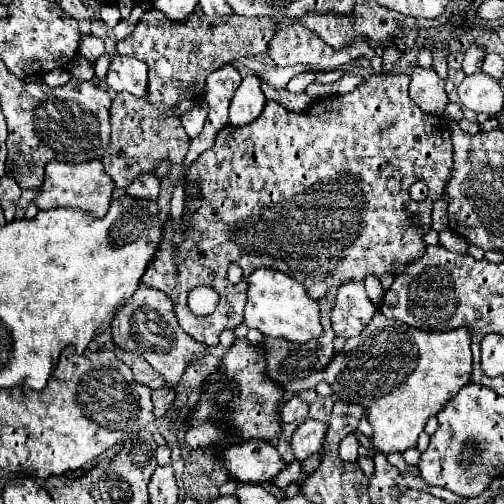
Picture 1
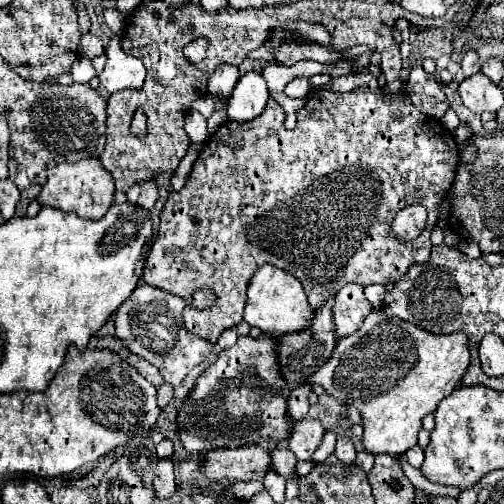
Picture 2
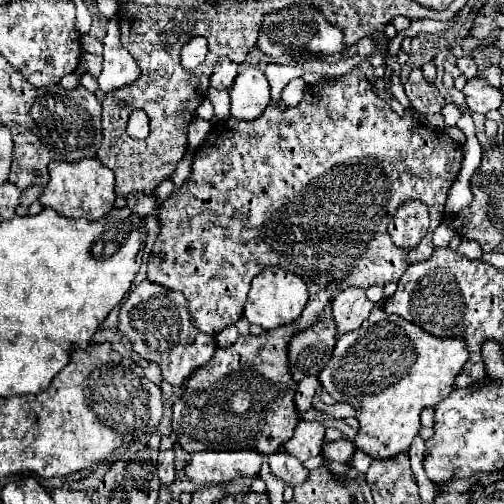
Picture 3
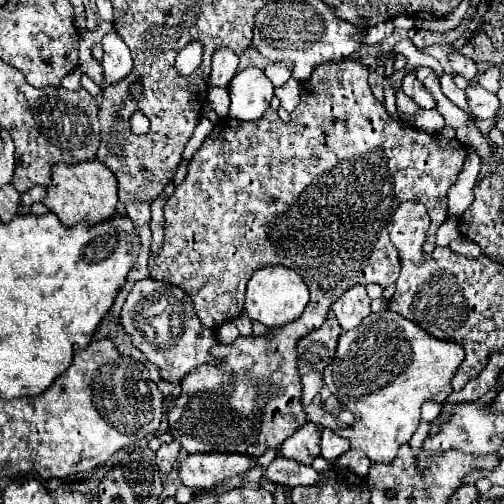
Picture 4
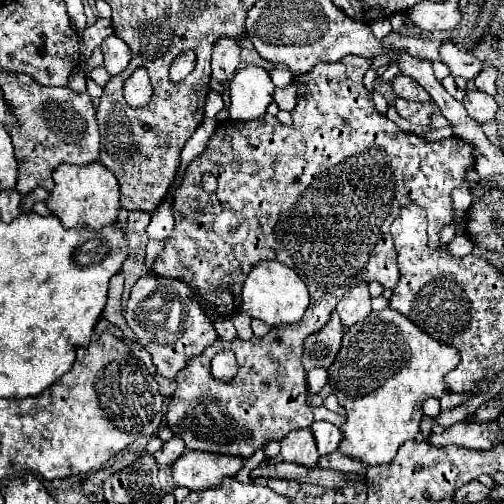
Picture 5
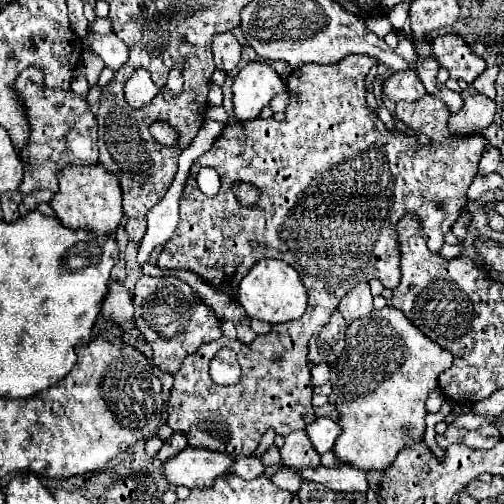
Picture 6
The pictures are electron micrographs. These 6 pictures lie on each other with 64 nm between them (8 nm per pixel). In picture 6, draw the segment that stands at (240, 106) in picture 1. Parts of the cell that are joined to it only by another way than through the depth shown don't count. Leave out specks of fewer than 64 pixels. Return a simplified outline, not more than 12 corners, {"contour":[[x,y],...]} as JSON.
{"contour":[[264,62],[246,64],[232,84],[234,118],[258,118],[284,90]]}

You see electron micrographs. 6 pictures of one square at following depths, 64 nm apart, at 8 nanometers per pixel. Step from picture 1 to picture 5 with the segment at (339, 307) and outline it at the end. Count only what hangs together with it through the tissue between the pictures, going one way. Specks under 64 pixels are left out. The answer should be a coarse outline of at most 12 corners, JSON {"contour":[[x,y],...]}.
{"contour":[[368,284],[350,288],[334,308],[344,328],[370,314]]}

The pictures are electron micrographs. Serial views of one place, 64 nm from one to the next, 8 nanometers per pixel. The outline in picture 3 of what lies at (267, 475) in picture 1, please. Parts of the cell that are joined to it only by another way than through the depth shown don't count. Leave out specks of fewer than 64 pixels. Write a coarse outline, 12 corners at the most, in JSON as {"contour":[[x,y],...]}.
{"contour":[[256,450],[196,452],[186,478],[224,484],[260,474]]}

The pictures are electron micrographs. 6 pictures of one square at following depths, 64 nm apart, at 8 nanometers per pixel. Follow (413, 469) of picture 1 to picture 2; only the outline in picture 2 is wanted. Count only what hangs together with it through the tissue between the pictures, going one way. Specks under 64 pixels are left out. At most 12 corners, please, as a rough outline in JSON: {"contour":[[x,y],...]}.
{"contour":[[404,457],[398,462],[405,476],[427,494],[458,496],[456,488],[440,488],[432,484],[420,469],[411,466]]}

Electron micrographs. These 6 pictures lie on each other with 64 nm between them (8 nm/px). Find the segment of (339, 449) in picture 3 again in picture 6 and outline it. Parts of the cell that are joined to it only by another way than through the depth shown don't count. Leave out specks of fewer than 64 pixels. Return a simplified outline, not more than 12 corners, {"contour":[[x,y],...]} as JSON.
{"contour":[[316,418],[306,428],[318,454],[334,448],[340,426]]}

